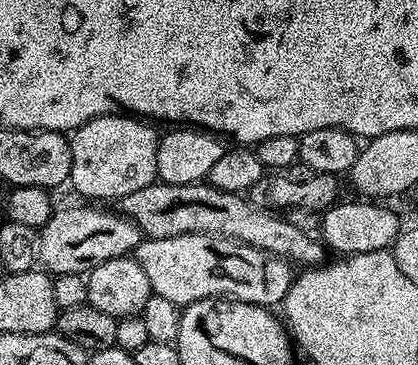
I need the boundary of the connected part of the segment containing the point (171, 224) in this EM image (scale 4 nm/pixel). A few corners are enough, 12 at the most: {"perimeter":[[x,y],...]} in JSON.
{"perimeter":[[157,181],[120,209],[150,239],[221,235],[310,268],[326,248],[207,181]]}

